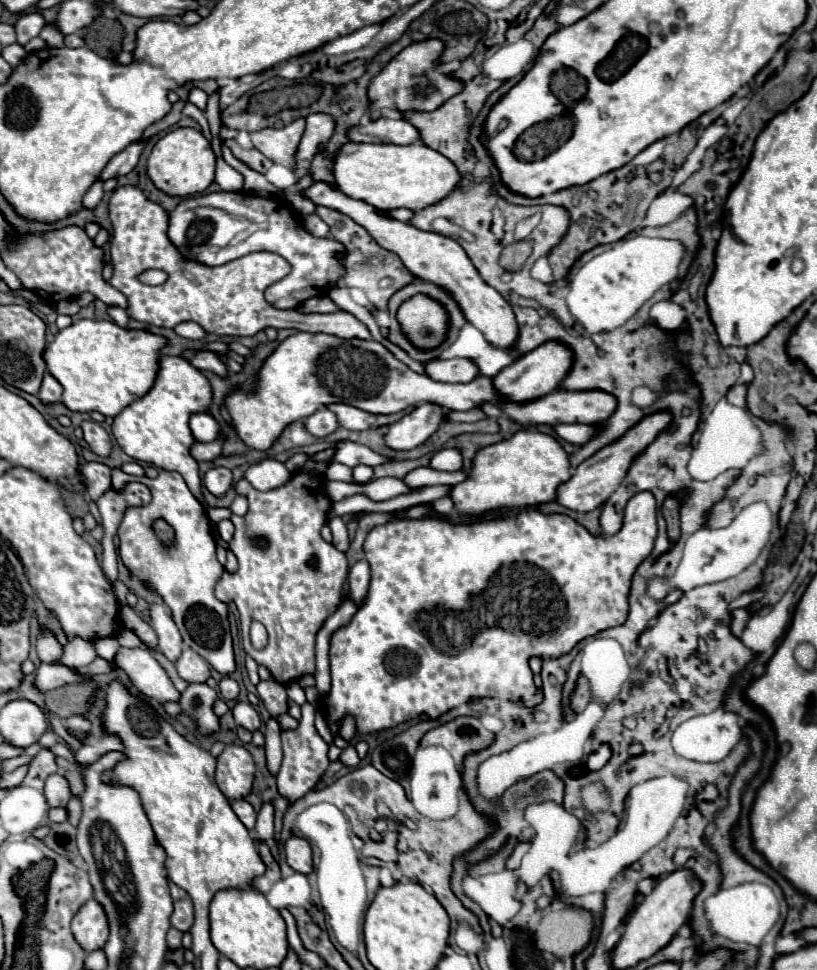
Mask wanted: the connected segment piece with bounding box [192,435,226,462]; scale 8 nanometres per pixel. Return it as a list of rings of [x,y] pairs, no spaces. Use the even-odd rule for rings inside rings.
[[[220,435],[218,440],[208,442],[208,444],[200,444],[200,442],[192,444],[192,456],[196,456],[198,462],[214,460],[216,456],[220,456],[220,450],[222,450],[225,439],[225,435]]]

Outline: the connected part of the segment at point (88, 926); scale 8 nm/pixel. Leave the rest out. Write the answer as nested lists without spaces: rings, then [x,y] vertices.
[[[96,900],[86,902],[72,920],[72,934],[84,952],[94,952],[104,948],[108,940],[108,920]]]

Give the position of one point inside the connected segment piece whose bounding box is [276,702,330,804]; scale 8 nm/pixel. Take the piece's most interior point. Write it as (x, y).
(305, 754)

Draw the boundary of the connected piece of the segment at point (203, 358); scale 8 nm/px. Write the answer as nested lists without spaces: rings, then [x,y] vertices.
[[[208,350],[198,352],[198,354],[190,360],[190,364],[192,364],[196,370],[212,370],[212,372],[216,372],[218,376],[226,376],[226,366],[220,362],[220,358],[218,358],[214,352],[208,352]]]

